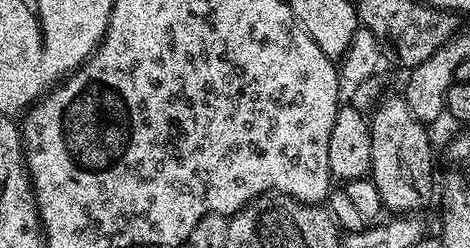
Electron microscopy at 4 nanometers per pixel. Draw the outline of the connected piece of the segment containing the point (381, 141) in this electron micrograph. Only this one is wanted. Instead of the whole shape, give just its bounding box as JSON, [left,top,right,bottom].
[368,95,432,214]

